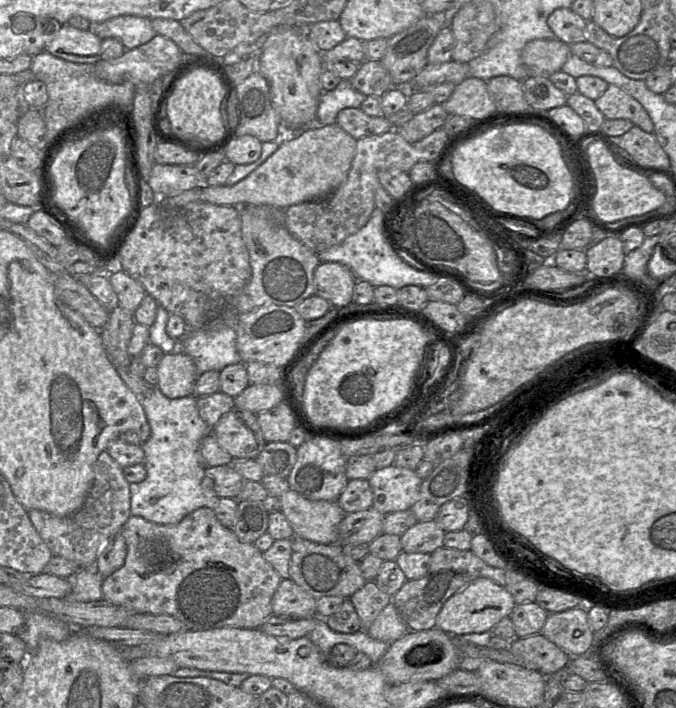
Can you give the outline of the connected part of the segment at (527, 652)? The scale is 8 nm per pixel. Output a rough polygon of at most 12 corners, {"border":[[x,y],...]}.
{"border":[[541,633],[515,638],[510,652],[545,676],[571,657]]}

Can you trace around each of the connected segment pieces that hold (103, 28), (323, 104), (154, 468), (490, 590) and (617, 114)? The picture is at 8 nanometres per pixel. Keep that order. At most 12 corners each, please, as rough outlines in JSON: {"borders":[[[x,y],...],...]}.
{"borders":[[[118,16],[90,29],[101,40],[119,40],[126,50],[157,34],[151,20]],[[349,80],[321,94],[316,119],[335,124],[341,110],[366,97]],[[193,394],[141,401],[147,471],[131,515],[174,525],[220,498]],[[480,577],[444,603],[436,628],[450,636],[490,632],[513,596]],[[609,84],[594,102],[605,119],[654,133],[643,106]]]}

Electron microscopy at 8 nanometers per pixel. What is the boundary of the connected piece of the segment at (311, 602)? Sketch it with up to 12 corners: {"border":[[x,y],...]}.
{"border":[[291,579],[272,597],[272,615],[308,619],[317,599]]}

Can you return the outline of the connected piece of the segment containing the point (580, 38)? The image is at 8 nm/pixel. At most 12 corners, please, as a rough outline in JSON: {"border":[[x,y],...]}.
{"border":[[557,8],[547,24],[571,45],[586,41],[586,23],[570,8]]}

